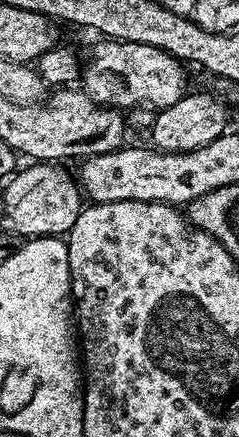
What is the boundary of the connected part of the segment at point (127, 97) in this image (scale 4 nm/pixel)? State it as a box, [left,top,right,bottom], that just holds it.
[80,37,188,109]

